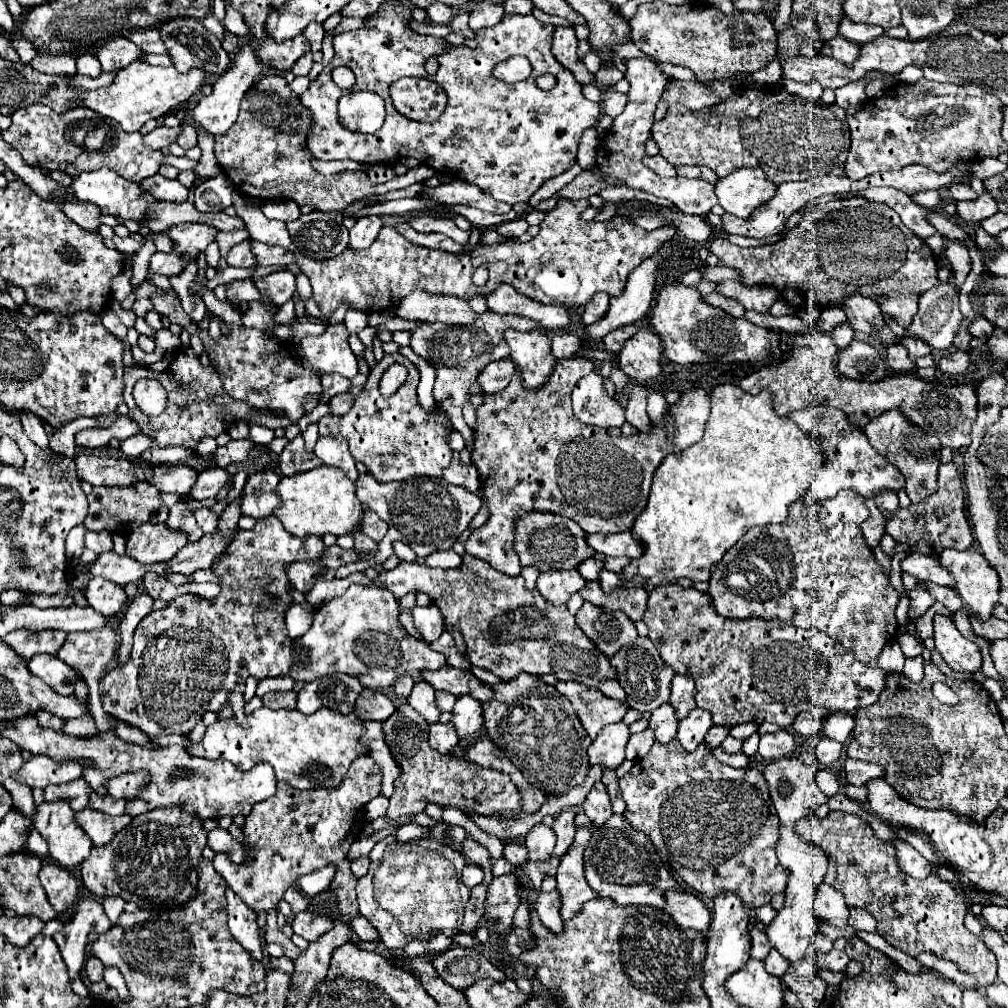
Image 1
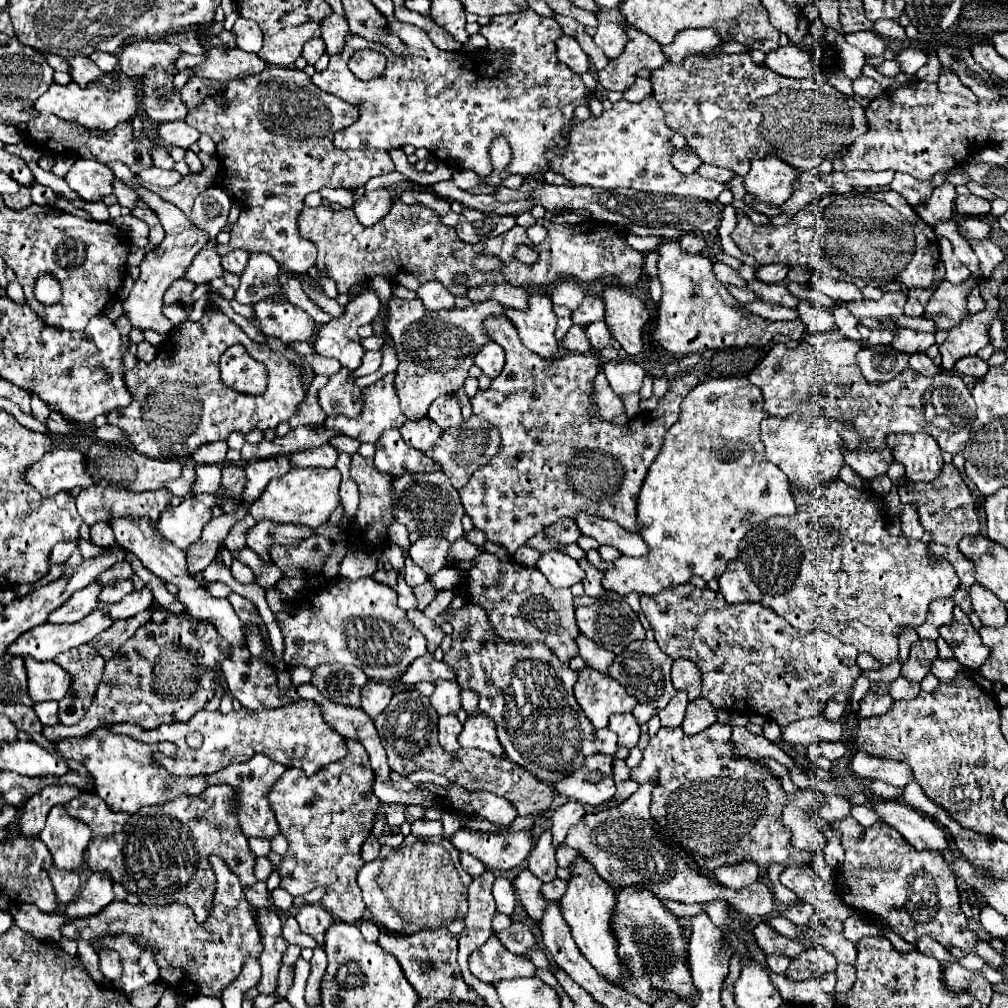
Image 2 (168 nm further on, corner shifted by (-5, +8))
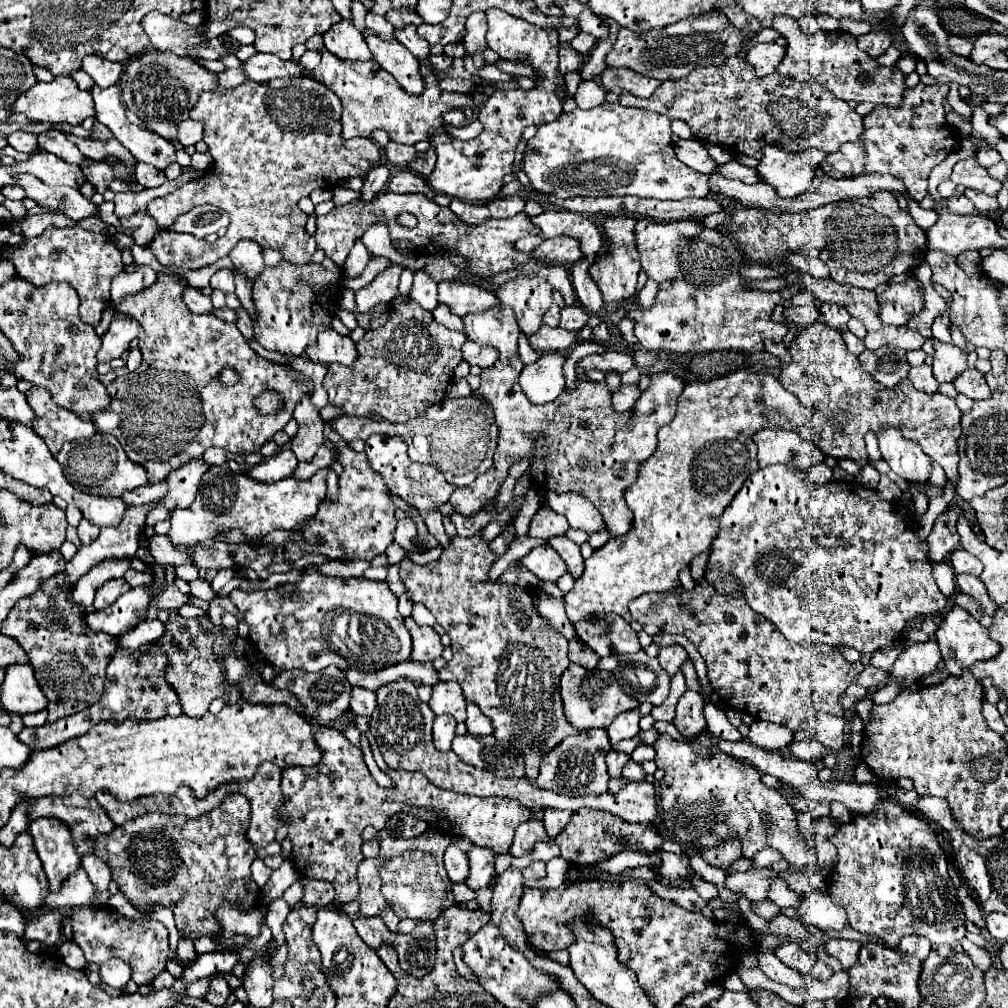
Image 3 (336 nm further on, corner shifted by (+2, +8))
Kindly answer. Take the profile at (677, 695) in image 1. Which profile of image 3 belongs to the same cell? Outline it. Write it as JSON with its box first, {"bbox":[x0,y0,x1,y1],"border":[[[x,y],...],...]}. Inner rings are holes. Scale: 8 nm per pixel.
{"bbox":[657,645,687,675],"border":[[[681,645],[663,647],[657,655],[657,661],[669,675],[675,675],[677,671],[681,671],[681,665],[687,661],[687,651]]]}

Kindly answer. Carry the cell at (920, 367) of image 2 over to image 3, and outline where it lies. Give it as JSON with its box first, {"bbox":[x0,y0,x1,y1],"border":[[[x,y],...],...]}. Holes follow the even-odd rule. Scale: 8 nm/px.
{"bbox":[909,363,939,393],"border":[[[923,363],[923,365],[911,367],[909,379],[911,379],[915,389],[921,389],[921,391],[927,391],[927,393],[933,393],[933,391],[939,389],[939,383],[937,383],[937,379],[931,373],[931,365]]]}

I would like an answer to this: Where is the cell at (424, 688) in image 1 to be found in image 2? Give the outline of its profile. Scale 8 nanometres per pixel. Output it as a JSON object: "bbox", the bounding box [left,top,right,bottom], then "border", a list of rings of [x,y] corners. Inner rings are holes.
{"bbox":[430,681,460,715],"border":[[[438,681],[436,691],[430,697],[432,707],[438,711],[438,715],[450,715],[460,711],[460,685],[456,681]]]}

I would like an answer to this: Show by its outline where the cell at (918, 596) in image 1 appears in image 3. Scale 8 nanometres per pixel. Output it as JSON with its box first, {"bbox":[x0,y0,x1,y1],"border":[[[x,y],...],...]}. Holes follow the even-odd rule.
{"bbox":[705,465,947,657],"border":[[[773,465],[773,467],[767,467],[767,469],[759,469],[759,471],[749,475],[749,479],[743,483],[741,491],[735,495],[735,499],[729,503],[729,507],[721,515],[721,527],[719,527],[717,537],[711,543],[711,553],[709,553],[709,561],[707,561],[707,567],[705,567],[705,579],[709,579],[707,583],[713,585],[719,595],[731,595],[731,597],[743,595],[753,611],[757,611],[759,615],[773,621],[775,627],[785,635],[785,639],[789,639],[793,643],[829,645],[833,649],[853,647],[853,649],[861,651],[863,655],[871,657],[883,645],[901,639],[905,627],[917,615],[943,611],[945,603],[947,603],[947,597],[939,591],[939,587],[933,579],[933,567],[927,559],[927,545],[919,543],[917,537],[915,537],[915,529],[917,529],[915,519],[909,517],[909,521],[905,521],[897,515],[895,509],[897,509],[895,503],[889,503],[889,501],[881,499],[875,489],[865,487],[863,483],[857,483],[857,481],[849,481],[849,479],[835,481],[833,479],[833,481],[827,481],[823,485],[817,485],[807,477],[807,473],[789,471],[789,467]],[[729,575],[735,577],[741,587],[737,583],[729,581],[727,579]]]}

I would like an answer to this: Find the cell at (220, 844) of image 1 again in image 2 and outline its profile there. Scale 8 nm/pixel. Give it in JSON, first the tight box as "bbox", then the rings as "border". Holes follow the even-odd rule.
{"bbox":[256,857,272,881],"border":[[[258,857],[256,859],[256,879],[266,881],[270,873],[272,873],[272,863],[268,861],[268,857]]]}

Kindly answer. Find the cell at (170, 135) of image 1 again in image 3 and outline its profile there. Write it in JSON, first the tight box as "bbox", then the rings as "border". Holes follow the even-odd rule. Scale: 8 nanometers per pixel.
{"bbox":[177,119,203,147],"border":[[[185,119],[181,123],[177,123],[177,141],[187,147],[187,145],[195,145],[197,141],[203,139],[203,127],[197,121]]]}

